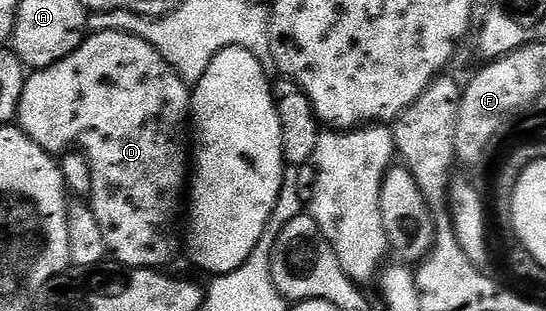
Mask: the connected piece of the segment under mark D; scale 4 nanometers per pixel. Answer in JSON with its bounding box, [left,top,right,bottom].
[17,32,191,270]

